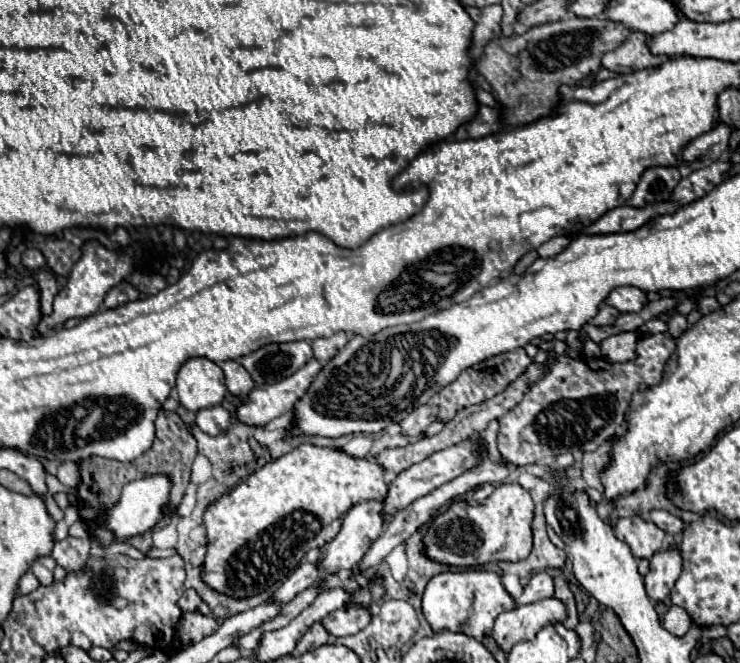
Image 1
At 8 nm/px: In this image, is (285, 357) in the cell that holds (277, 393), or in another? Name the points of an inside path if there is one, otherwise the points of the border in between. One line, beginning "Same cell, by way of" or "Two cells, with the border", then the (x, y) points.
Two cells, with the border (256, 386), (278, 383), (296, 373), (314, 358)

